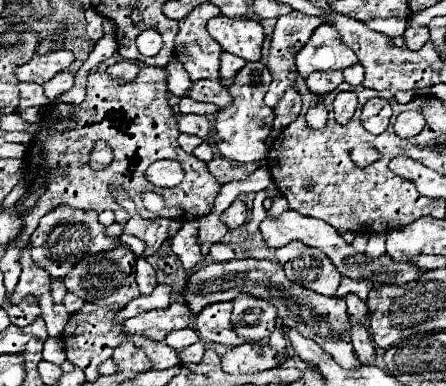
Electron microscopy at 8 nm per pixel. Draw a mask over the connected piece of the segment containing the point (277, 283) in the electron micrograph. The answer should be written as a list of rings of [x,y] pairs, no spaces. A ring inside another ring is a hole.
[[[241,259],[241,261],[223,261],[223,263],[203,265],[187,277],[187,283],[181,291],[183,291],[183,297],[187,297],[187,303],[191,303],[191,311],[195,311],[195,315],[211,303],[233,301],[239,293],[265,299],[277,309],[277,317],[287,329],[295,329],[303,337],[313,339],[341,367],[349,369],[349,367],[359,365],[359,361],[355,359],[353,347],[351,347],[351,339],[349,339],[349,321],[347,321],[349,317],[347,317],[345,301],[341,297],[323,297],[315,291],[309,291],[289,281],[279,263]]]

